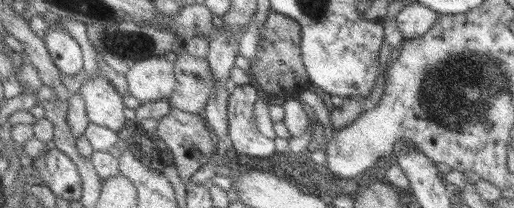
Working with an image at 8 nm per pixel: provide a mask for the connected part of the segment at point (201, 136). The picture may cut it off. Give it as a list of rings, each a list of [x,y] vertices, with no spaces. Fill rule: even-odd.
[[[175,106],[168,116],[159,120],[156,135],[163,146],[170,150],[172,158],[177,163],[179,177],[187,188],[192,184],[192,175],[198,170],[202,171],[204,165],[213,162],[220,153],[217,149],[218,139],[204,115],[190,114]]]

